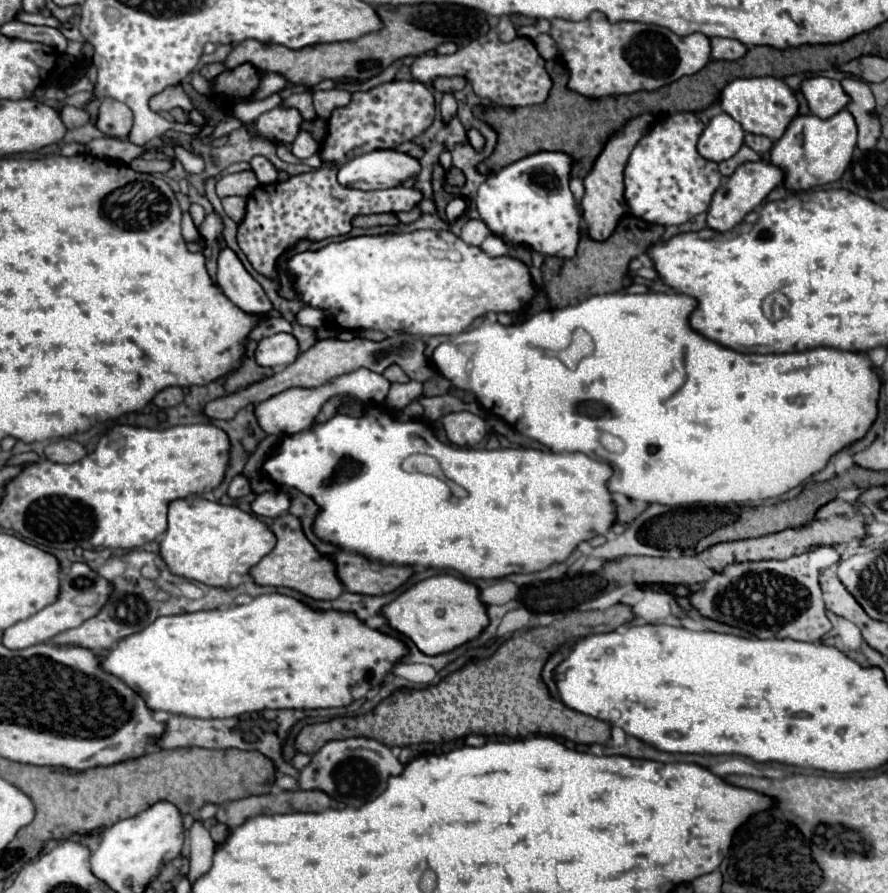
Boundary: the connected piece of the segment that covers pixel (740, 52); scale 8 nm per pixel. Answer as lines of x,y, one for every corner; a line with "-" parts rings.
712,38
710,46
712,46
710,56
716,60
738,60
746,54
746,46
730,38

